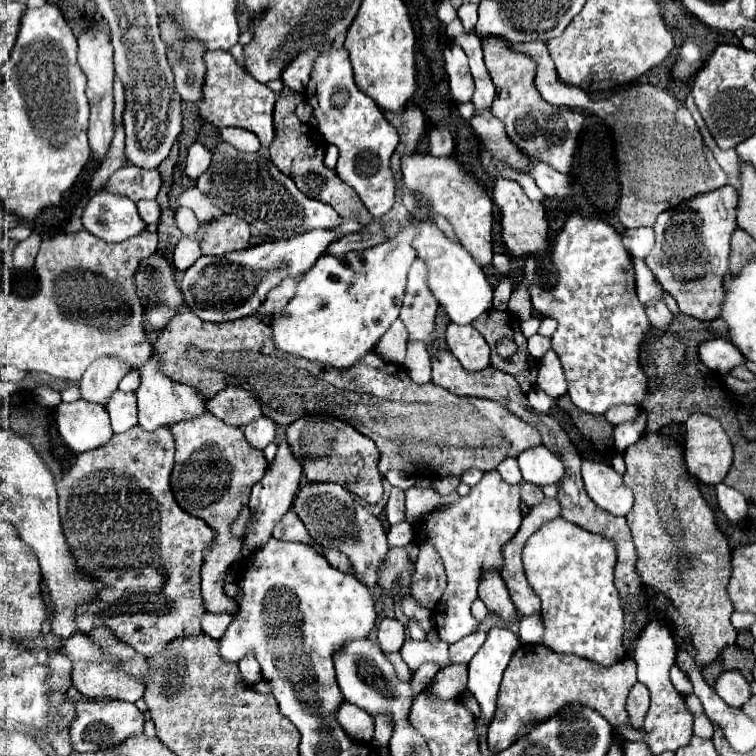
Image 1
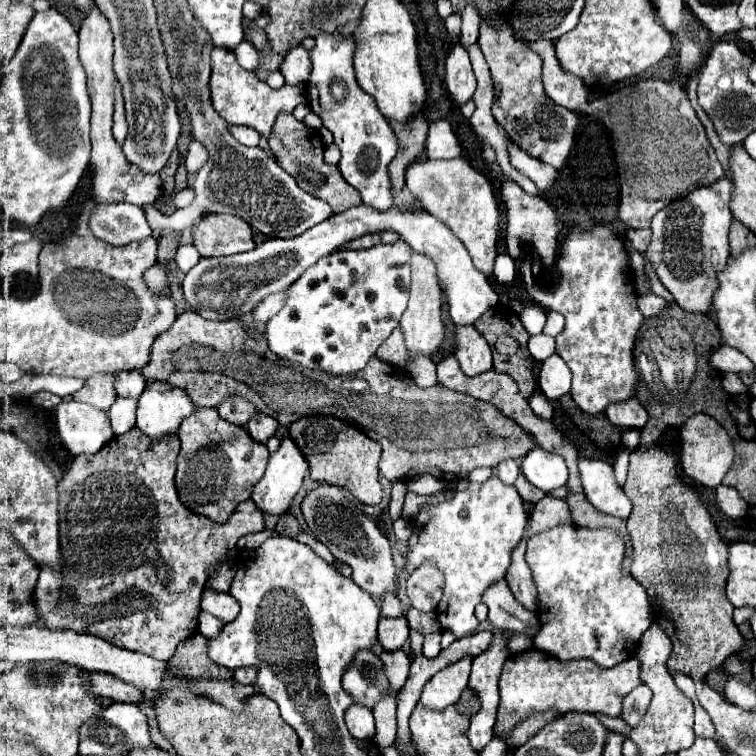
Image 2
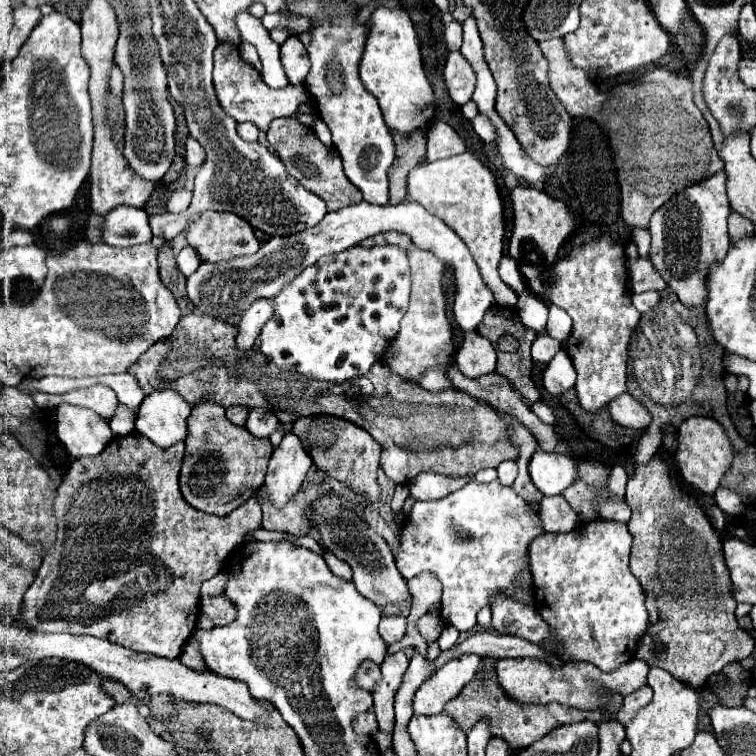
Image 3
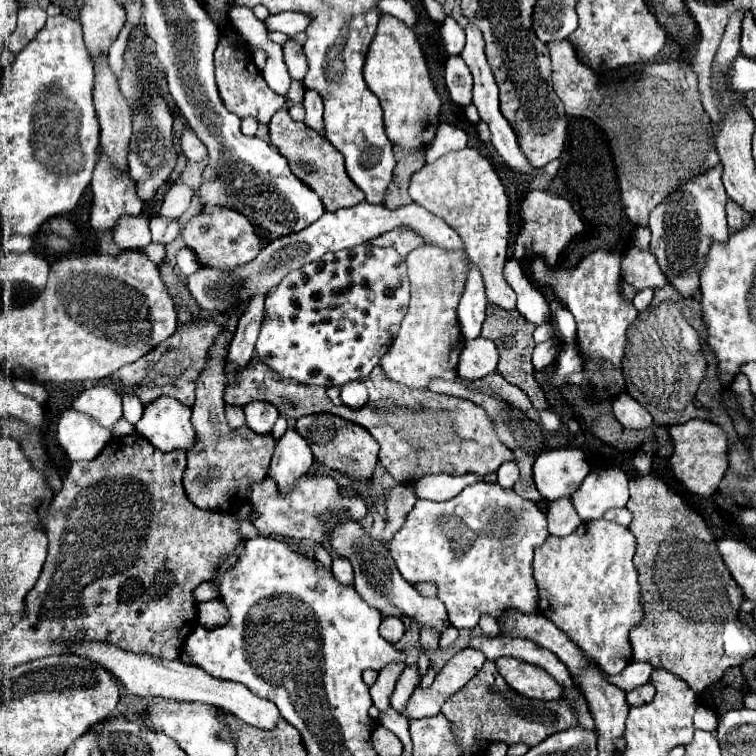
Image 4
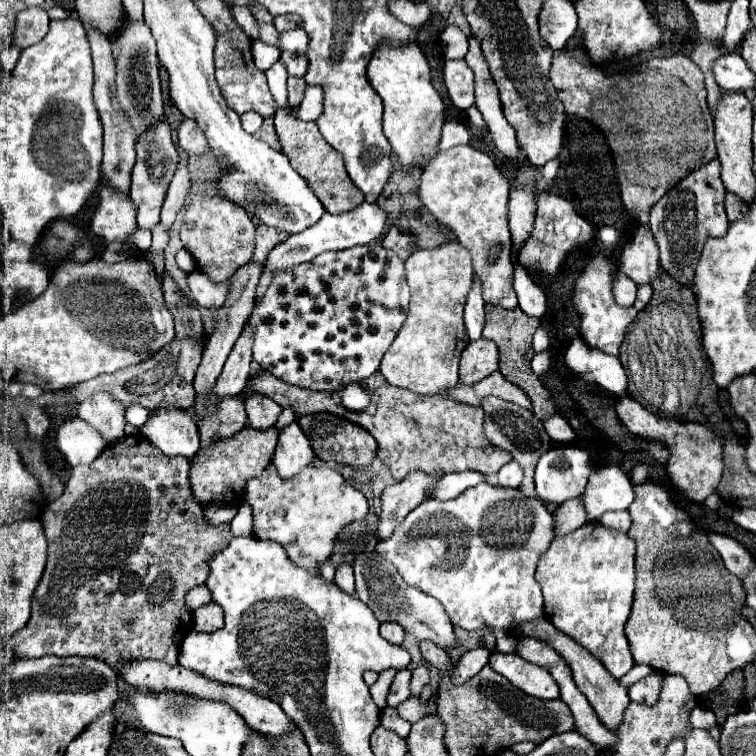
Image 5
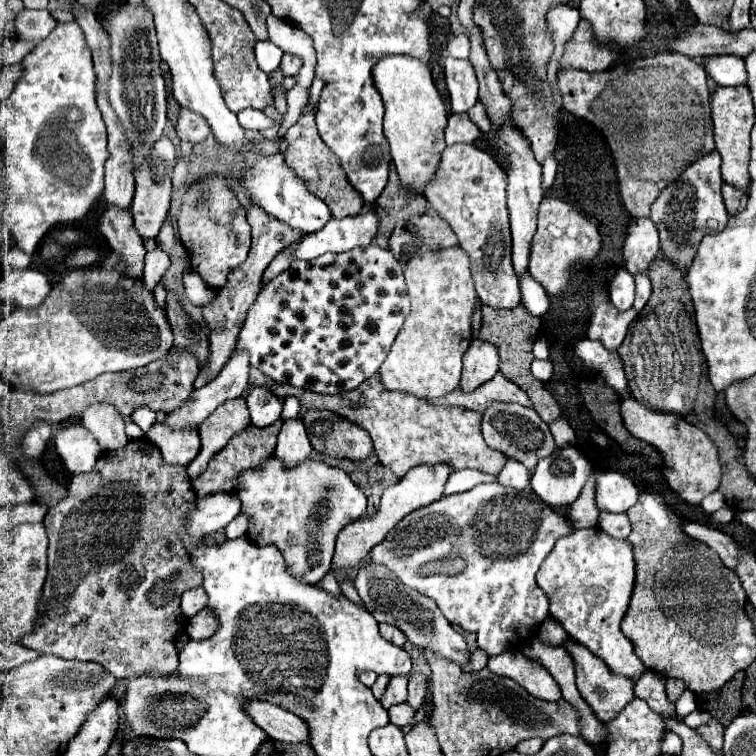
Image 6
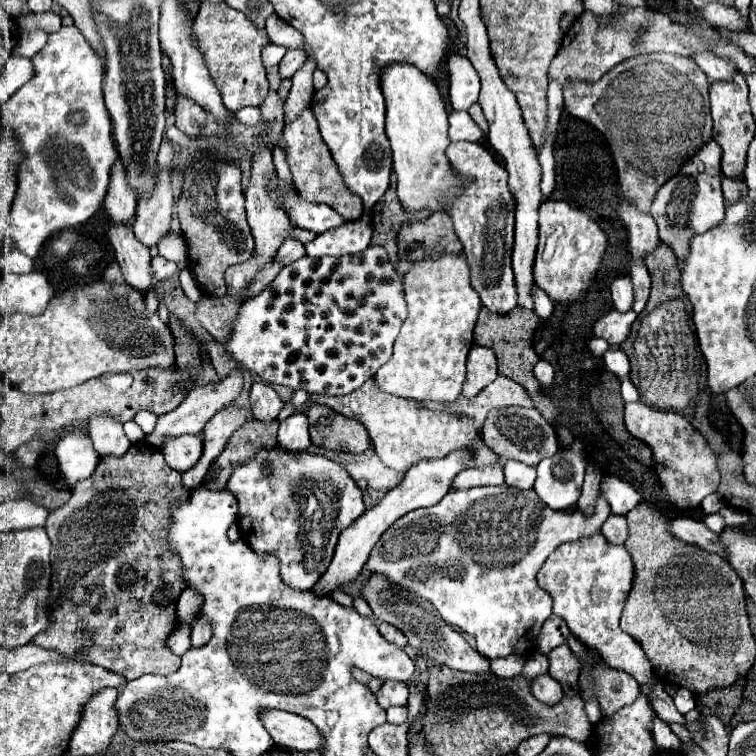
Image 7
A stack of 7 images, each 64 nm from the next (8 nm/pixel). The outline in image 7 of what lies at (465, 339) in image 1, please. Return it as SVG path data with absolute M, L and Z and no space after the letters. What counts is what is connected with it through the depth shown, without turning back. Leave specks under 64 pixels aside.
M474 344L468 354L468 376L466 376L462 394L466 398L476 396L480 390L484 390L484 386L496 380L496 376L498 376L498 366L496 366L494 352Z

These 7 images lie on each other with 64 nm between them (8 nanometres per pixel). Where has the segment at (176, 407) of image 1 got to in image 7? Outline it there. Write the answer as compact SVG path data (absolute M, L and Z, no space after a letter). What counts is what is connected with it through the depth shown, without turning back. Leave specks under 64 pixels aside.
M186 434L178 438L168 438L162 448L162 454L170 468L184 474L188 468L196 466L196 462L202 456L202 436Z

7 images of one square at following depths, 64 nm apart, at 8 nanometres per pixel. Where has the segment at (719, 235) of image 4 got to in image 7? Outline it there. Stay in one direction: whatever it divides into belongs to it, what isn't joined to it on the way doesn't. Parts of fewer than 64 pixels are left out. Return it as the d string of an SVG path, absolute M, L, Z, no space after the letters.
M710 140L704 144L698 154L694 154L684 166L680 166L680 172L672 176L656 194L652 204L652 216L658 224L660 240L672 246L678 260L684 260L688 254L688 242L694 234L708 232L714 226L718 226L724 220L724 198L720 188L720 158L722 148Z

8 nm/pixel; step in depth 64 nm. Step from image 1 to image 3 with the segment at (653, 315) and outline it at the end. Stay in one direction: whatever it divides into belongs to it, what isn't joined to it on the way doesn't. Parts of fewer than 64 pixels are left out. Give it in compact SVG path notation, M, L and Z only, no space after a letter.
M642 292L642 294L634 294L632 302L636 306L638 312L648 312L652 310L658 302L660 302L660 292Z

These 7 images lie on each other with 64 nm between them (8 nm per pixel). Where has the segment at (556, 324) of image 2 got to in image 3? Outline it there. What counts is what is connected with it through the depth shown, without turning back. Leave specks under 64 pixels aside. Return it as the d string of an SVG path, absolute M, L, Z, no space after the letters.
M553 305L549 307L549 316L546 324L548 334L560 342L564 342L572 332L572 318L568 314Z

